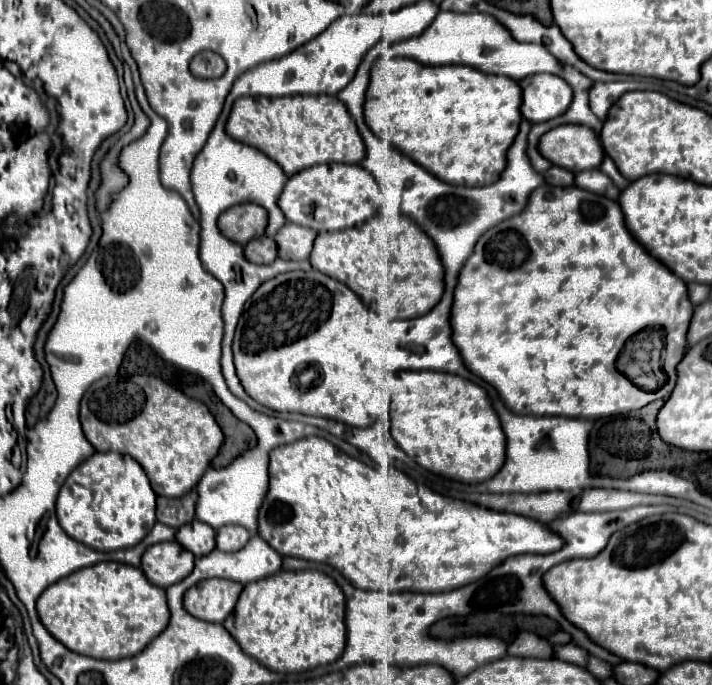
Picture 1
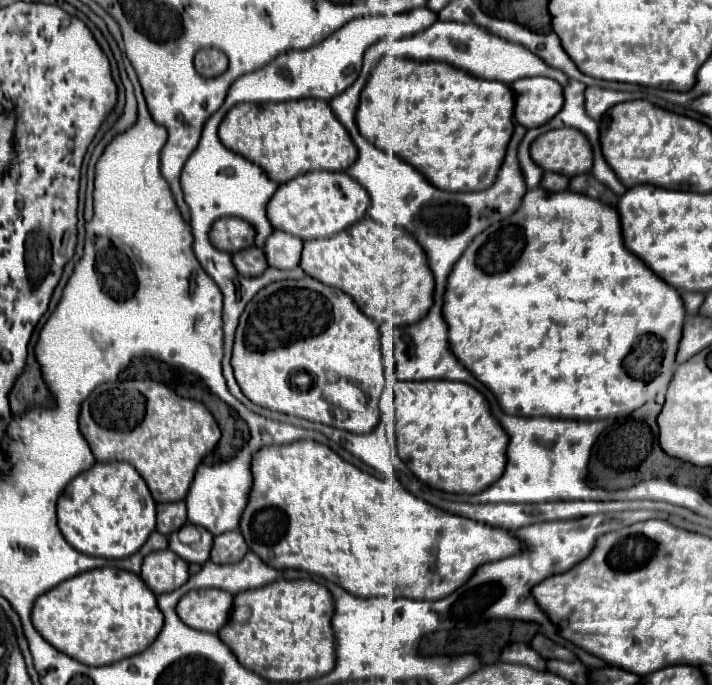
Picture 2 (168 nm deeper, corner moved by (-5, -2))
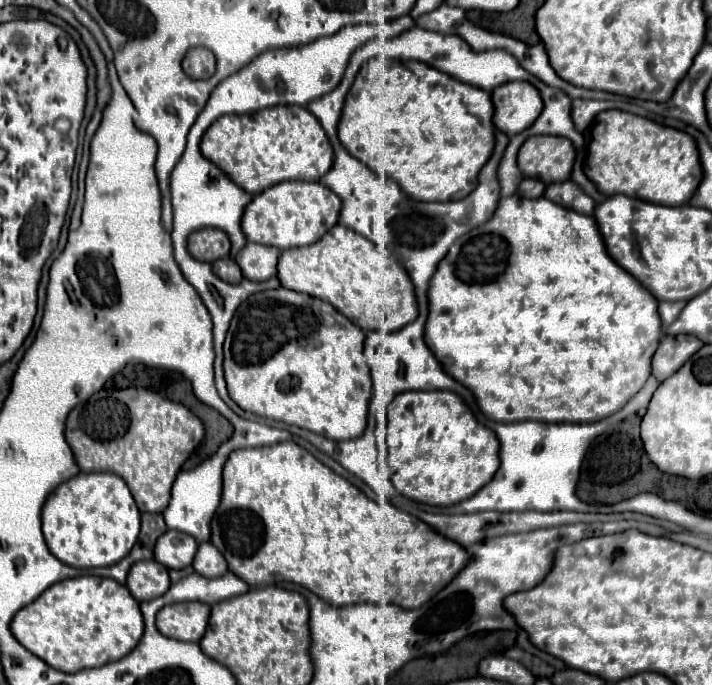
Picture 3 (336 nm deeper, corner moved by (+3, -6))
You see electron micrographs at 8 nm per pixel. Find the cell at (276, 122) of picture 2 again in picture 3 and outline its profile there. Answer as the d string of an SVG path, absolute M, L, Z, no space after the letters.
M278 105L250 115L224 115L208 127L200 151L250 195L282 181L320 181L332 167L332 147L322 125L300 105Z

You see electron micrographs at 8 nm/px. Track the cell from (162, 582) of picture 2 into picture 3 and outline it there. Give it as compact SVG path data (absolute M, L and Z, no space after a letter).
M138 561L128 571L126 587L136 601L156 599L170 587L168 569L156 561Z

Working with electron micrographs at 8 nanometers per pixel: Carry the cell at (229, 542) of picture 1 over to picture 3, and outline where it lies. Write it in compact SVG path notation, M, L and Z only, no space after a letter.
M200 543L196 557L192 561L192 567L202 577L220 577L228 571L224 557L216 551L216 547L212 543Z

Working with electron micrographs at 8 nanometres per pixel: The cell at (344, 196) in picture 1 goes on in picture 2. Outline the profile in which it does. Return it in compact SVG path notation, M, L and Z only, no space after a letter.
M310 171L310 173L304 173L284 185L280 185L278 191L274 193L274 197L268 201L266 209L268 209L268 219L274 229L292 233L300 239L320 239L320 237L330 237L334 233L340 233L348 225L354 225L356 221L364 219L370 209L370 195L360 183L356 183L344 171Z

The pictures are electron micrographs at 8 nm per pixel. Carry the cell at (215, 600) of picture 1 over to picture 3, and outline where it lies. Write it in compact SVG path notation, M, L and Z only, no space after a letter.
M204 603L166 605L156 615L156 627L164 637L198 643L208 627L210 607Z

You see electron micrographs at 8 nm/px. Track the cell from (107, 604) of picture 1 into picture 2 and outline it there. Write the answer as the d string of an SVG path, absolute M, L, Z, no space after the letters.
M102 567L84 571L40 595L32 609L32 623L50 645L76 661L84 665L110 665L152 645L162 631L164 615L156 595L144 585L140 575Z

